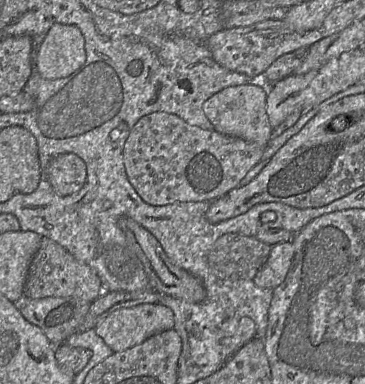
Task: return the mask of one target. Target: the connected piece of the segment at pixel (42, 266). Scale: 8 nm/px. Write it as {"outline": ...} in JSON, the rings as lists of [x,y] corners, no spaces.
{"outline":[[[43,237],[41,246],[31,259],[23,295],[32,299],[45,297],[74,297],[92,302],[105,292],[97,273],[87,264],[74,258],[63,246]]]}

